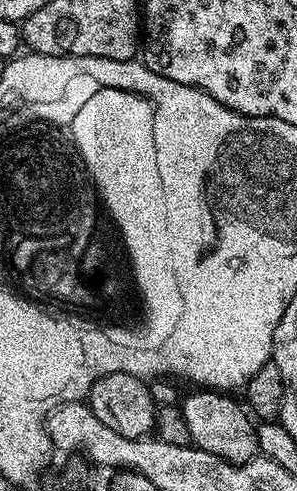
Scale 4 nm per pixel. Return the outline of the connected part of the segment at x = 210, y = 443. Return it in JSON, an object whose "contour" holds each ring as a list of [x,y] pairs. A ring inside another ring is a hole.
{"contour":[[[202,388],[194,393],[198,394],[190,394],[187,398],[185,395],[180,402],[188,432],[192,432],[193,445],[228,462],[253,462],[258,454],[258,432],[243,403],[233,402],[230,399],[233,397],[209,388]]]}

